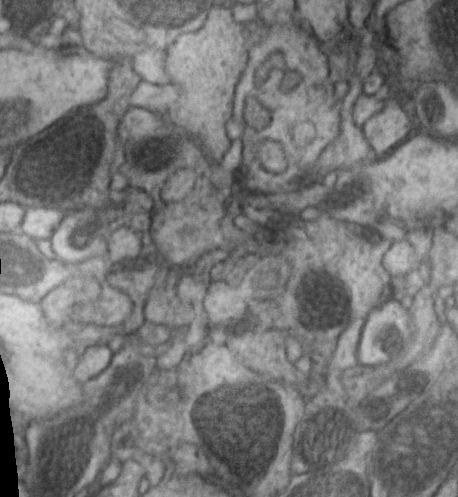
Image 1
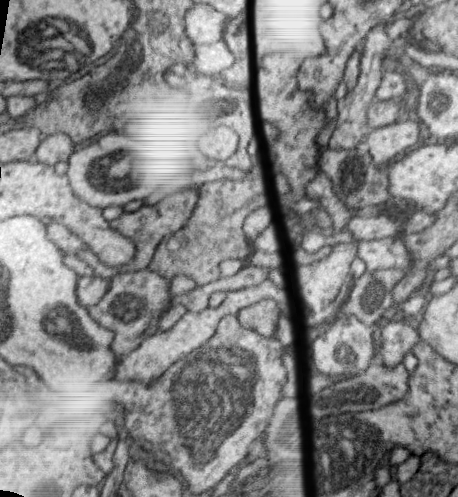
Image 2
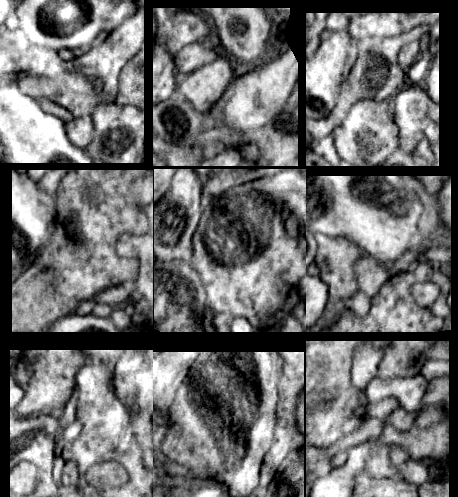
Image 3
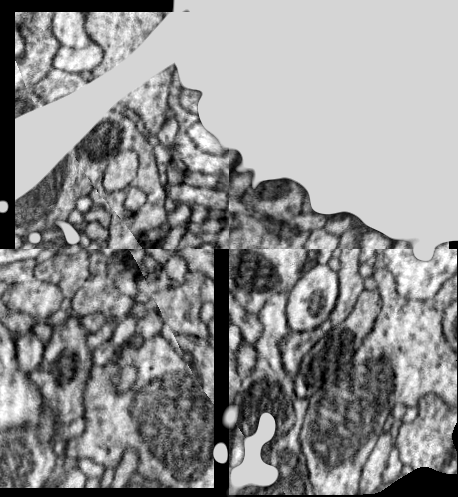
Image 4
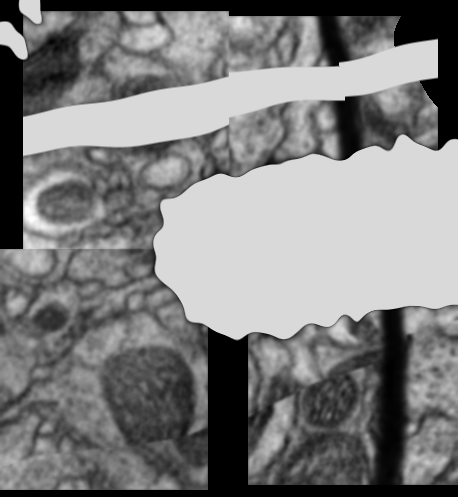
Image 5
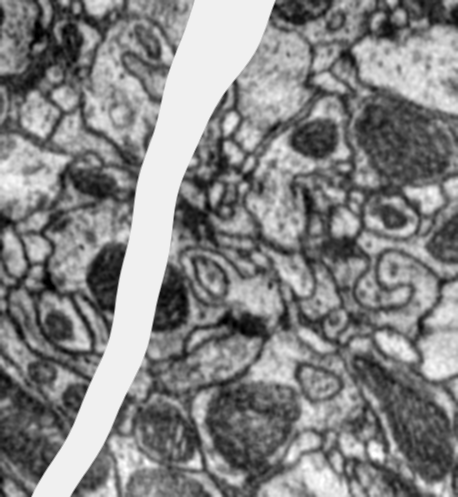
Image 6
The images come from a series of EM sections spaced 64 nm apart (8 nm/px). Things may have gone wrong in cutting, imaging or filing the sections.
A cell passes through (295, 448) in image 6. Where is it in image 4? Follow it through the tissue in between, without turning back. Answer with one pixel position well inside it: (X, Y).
(128, 467)

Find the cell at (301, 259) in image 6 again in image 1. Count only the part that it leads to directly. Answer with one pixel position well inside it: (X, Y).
(192, 287)

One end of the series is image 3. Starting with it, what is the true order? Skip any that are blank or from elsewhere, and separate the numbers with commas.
3, 2, 5, 4, 1, 6

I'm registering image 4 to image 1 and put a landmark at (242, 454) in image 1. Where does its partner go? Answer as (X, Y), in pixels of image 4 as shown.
(180, 450)

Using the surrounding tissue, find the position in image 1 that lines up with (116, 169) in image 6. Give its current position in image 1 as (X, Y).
(311, 187)

